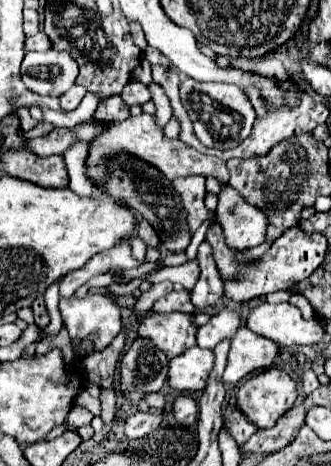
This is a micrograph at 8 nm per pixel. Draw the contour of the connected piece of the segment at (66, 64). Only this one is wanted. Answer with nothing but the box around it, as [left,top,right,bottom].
[20,51,78,97]

